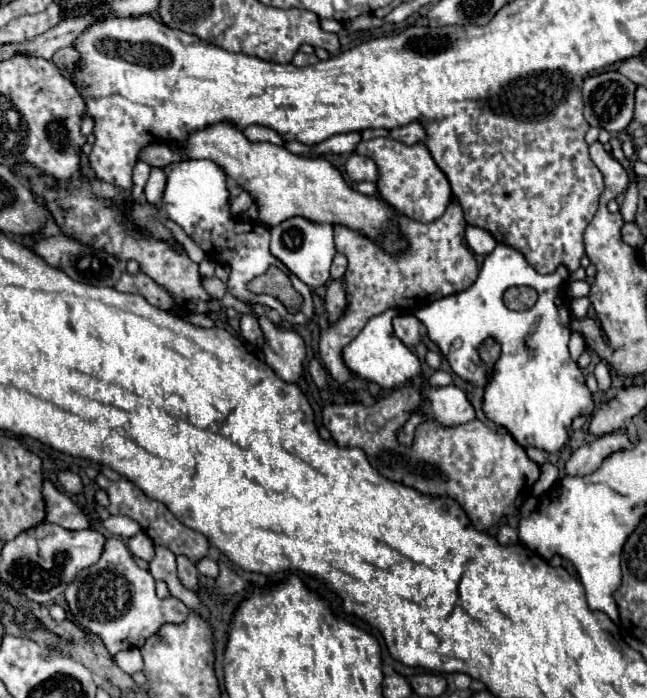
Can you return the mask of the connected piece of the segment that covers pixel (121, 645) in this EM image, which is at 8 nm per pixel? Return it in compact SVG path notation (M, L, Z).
M113 536L105 540L99 562L79 572L77 580L69 584L65 598L75 622L91 634L97 634L111 654L133 646L141 648L145 640L159 630L159 626L167 622L183 622L191 614L179 598L159 598L155 592L155 578L149 570L139 568L127 546Z

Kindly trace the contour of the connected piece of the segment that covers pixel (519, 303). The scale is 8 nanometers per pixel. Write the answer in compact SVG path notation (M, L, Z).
M521 286L521 288L509 288L505 292L505 304L513 310L529 310L537 300L537 292L533 288Z

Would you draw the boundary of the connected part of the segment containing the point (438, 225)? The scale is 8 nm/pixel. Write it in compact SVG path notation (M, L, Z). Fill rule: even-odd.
M457 200L449 204L441 218L429 224L415 222L407 216L397 216L397 224L401 232L409 238L409 250L395 256L385 254L383 248L367 236L361 236L345 226L335 226L335 248L349 260L349 268L343 276L347 308L335 324L329 324L327 312L319 316L319 354L329 374L337 382L349 382L351 378L351 372L343 362L343 348L363 330L363 326L373 316L399 306L405 312L415 312L425 304L469 288L479 274L477 260L463 238L467 224L463 220L463 210L459 208Z

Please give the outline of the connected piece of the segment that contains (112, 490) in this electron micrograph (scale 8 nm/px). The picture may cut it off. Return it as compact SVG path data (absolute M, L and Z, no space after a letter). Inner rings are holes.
M99 474L99 476L97 476L97 484L99 484L103 490L107 490L109 498L111 498L111 514L125 514L125 516L133 518L135 522L139 522L139 526L143 528L143 532L145 532L155 544L169 548L173 554L185 554L185 556L189 556L193 562L197 562L199 558L207 556L207 548L209 548L207 538L205 538L201 532L195 532L195 530L187 528L185 524L181 524L181 522L167 510L167 506L165 506L163 502L157 502L157 500L145 496L131 480L121 478L121 480L117 480L117 482L111 482L111 480L107 480L105 476Z

